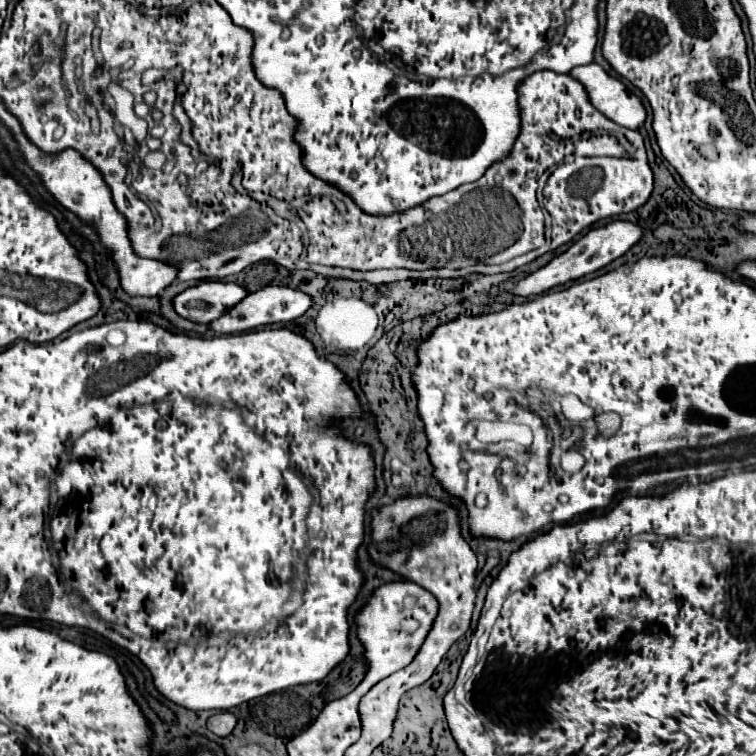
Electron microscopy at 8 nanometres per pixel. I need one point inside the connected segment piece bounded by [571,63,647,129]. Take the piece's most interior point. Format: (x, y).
(608, 94)

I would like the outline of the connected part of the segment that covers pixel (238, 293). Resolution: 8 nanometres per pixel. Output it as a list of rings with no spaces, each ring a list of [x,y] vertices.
[[[203,281],[195,287],[185,289],[173,299],[175,311],[197,323],[211,323],[231,311],[237,303],[241,303],[249,291],[237,283],[223,281]]]

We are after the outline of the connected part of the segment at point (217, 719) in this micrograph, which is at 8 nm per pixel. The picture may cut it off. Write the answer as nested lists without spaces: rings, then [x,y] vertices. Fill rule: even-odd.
[[[223,711],[223,713],[217,713],[213,717],[209,717],[207,721],[207,727],[215,733],[215,735],[221,735],[221,737],[227,737],[237,725],[237,717],[229,711]]]

